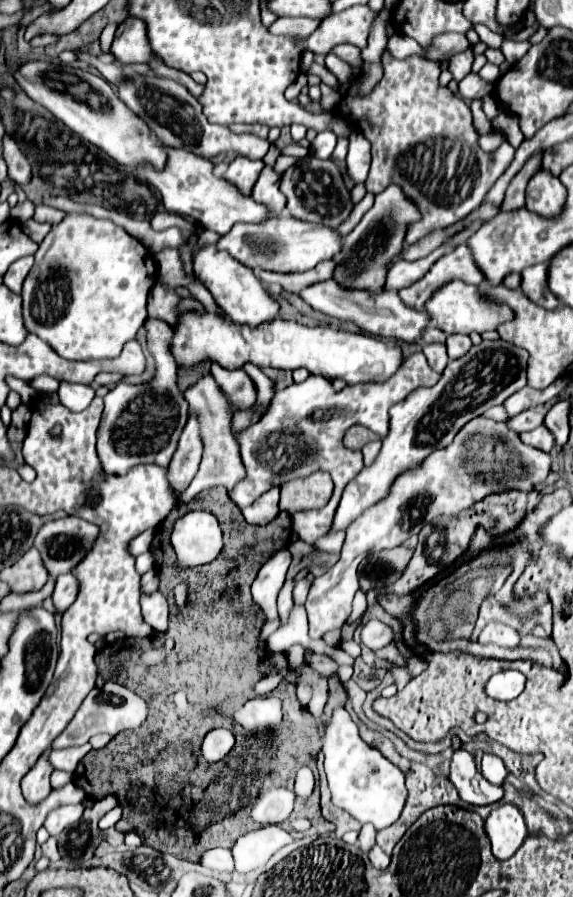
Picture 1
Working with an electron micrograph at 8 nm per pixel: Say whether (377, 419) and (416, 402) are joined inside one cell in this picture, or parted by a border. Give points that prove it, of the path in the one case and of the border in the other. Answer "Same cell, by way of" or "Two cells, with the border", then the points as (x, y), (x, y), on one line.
Two cells, with the border (385, 433), (389, 430), (390, 408), (404, 400), (404, 398), (407, 398), (414, 390), (421, 387), (434, 386), (440, 380), (441, 375)

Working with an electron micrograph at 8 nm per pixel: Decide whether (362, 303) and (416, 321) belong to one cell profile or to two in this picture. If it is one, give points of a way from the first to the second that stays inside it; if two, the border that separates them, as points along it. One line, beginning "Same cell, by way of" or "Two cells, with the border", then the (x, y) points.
Same cell, by way of (377, 307), (393, 305)

